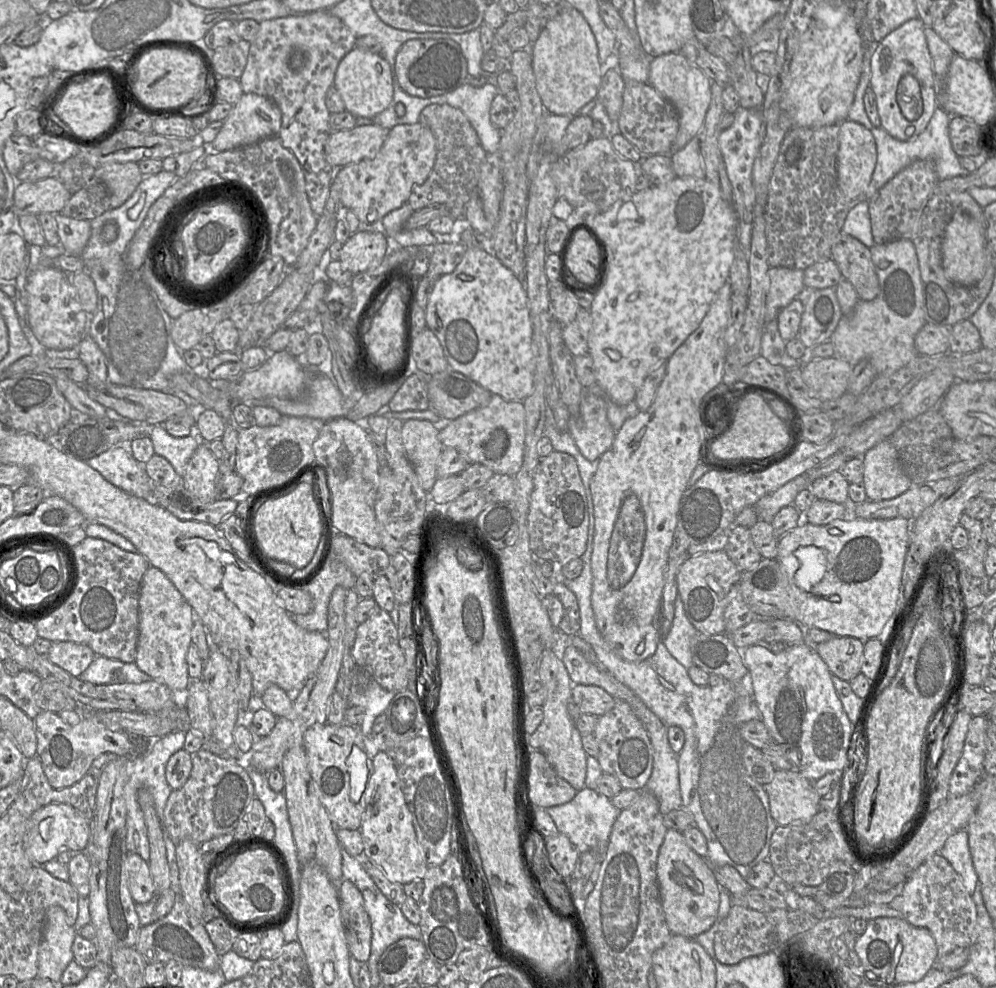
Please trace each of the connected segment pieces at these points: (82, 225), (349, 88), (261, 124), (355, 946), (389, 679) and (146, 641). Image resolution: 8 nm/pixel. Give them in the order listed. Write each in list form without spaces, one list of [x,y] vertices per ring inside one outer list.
[[[54,214],[54,218],[57,222],[59,244],[67,254],[81,256],[91,235],[90,222],[69,218],[61,214]]]
[[[357,47],[339,62],[333,85],[343,99],[345,109],[357,118],[376,116],[384,111],[393,99],[393,79],[389,63],[380,54]]]
[[[254,93],[243,94],[238,102],[233,105],[231,112],[223,121],[219,133],[209,145],[209,150],[222,152],[254,144],[272,136],[278,136],[281,122],[281,111],[271,100]]]
[[[349,880],[338,885],[340,911],[350,954],[367,963],[371,951],[371,923],[360,890]]]
[[[378,605],[371,611],[367,620],[358,625],[352,656],[359,669],[384,689],[392,692],[401,692],[407,689],[406,660],[398,642],[397,628],[390,614]]]
[[[150,566],[144,574],[139,594],[139,633],[135,663],[137,667],[167,687],[183,695],[191,678],[188,674],[187,651],[192,644],[191,631],[195,612],[173,583],[158,568]]]

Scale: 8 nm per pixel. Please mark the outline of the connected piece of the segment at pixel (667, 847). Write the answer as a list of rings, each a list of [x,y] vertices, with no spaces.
[[[668,829],[660,846],[657,881],[666,924],[672,935],[695,938],[715,922],[720,904],[720,886],[709,862],[685,842],[682,832]]]

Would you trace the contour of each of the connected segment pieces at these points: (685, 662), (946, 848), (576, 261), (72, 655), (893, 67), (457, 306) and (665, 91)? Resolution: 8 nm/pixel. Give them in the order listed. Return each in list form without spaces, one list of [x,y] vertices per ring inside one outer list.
[[[677,594],[672,626],[669,633],[662,638],[662,642],[670,654],[686,669],[694,666],[690,653],[690,640],[697,632],[696,628],[688,620],[682,599]]]
[[[960,830],[951,835],[939,851],[956,873],[969,894],[975,891],[978,881],[975,872],[968,844],[968,834],[966,830]]]
[[[580,230],[574,236],[567,253],[569,270],[580,281],[590,283],[595,279],[598,265],[598,251],[591,235]]]
[[[53,642],[47,653],[48,659],[69,674],[79,677],[95,658],[93,650],[76,642]]]
[[[919,17],[891,31],[877,45],[871,57],[869,86],[876,97],[881,128],[900,141],[914,140],[927,127],[937,108],[937,82],[932,59]]]
[[[470,246],[455,270],[434,283],[425,308],[426,325],[437,337],[450,369],[506,401],[523,402],[533,391],[535,355],[528,298],[522,283],[489,247]]]
[[[681,52],[651,58],[649,80],[657,92],[669,100],[679,114],[679,129],[670,153],[682,149],[701,129],[711,100],[711,80]]]

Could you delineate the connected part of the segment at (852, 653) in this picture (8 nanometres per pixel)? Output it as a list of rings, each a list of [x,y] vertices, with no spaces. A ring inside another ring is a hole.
[[[834,636],[815,646],[816,652],[838,678],[850,681],[861,672],[864,641],[848,636]]]

